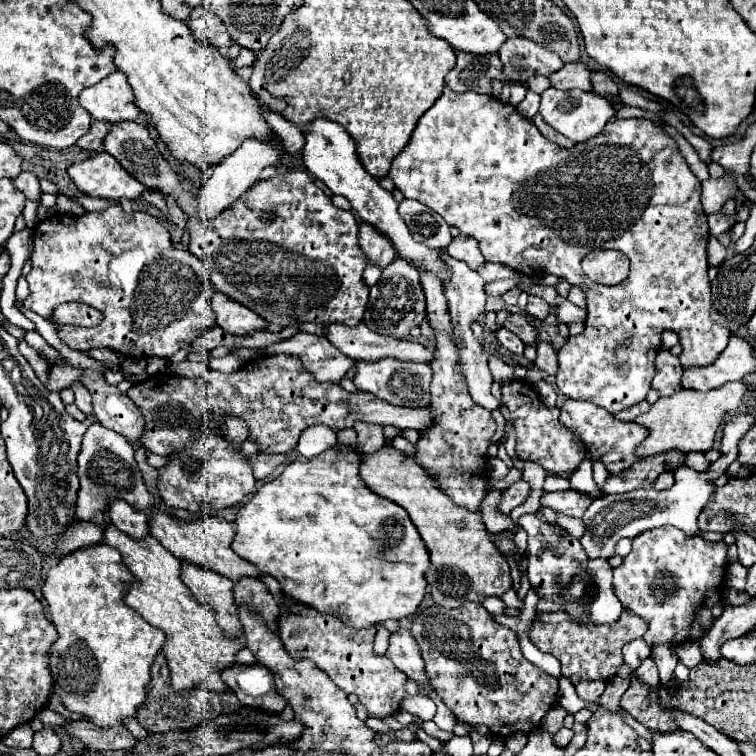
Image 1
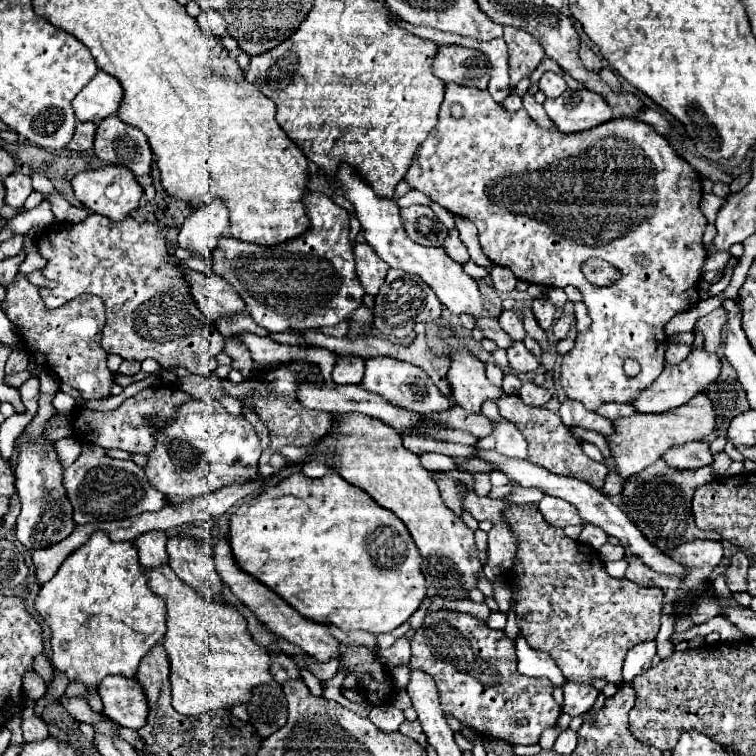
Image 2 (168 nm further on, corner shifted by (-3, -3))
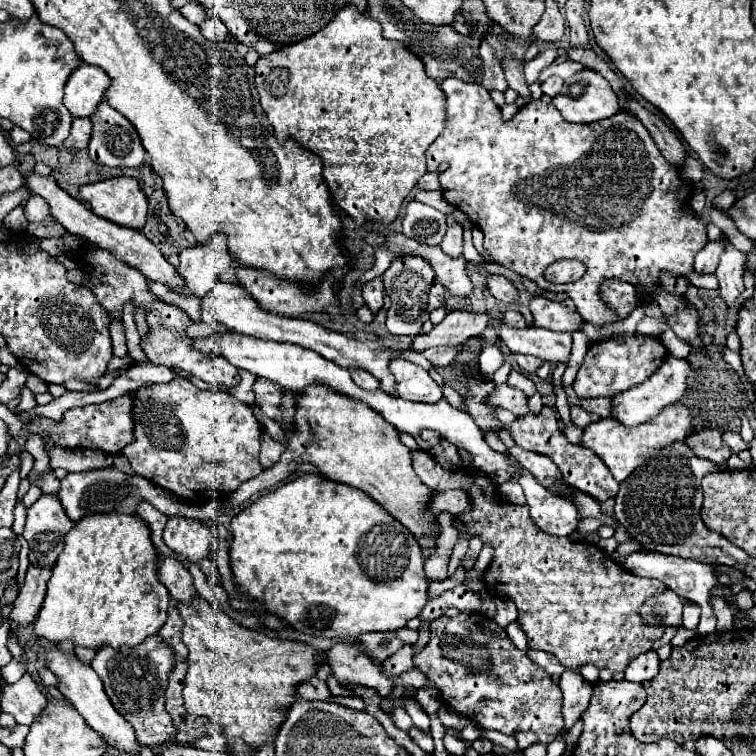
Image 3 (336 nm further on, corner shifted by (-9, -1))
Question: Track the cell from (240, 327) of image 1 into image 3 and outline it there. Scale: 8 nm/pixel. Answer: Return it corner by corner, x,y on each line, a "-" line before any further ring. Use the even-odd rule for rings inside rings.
27,174
25,176
25,186
29,188
29,192
33,192
35,196
41,196
47,204
49,204
49,212
51,216
69,232
69,234
75,234
75,236
83,236
85,240
101,246
103,250
111,252
117,260
123,260
127,264
131,264
131,268
139,268
139,272
143,272
149,280
153,282
161,282
161,284
169,284
173,286
175,290
181,290
183,286
183,280
177,276
177,270
163,258
163,254
157,250
157,246
153,246
145,236
143,232
135,232
131,228
123,228
123,226
117,226
109,220
103,220
99,216
95,216
93,212
89,212
89,206
75,200
73,196
69,196
63,188
57,186
57,182
49,176
37,176
37,174

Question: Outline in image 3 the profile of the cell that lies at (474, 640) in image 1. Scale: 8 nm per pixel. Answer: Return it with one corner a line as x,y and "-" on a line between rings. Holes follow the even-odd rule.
461,612
455,618
433,620
431,640
413,656
413,664
439,686
441,700
457,714
487,730
513,736
519,750
537,742
551,744
563,730
559,686
543,668
533,664
527,652
515,648
495,620
483,614

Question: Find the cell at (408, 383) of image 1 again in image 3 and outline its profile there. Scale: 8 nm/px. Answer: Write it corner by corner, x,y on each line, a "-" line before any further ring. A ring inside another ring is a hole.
393,358
389,370
395,376
395,388
403,400
437,404
443,398
437,382
421,366
405,358

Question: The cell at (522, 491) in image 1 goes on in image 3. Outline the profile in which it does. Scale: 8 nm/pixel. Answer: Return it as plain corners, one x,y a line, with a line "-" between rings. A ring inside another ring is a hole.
435,490
429,512
433,516
439,516
441,512
449,512
449,514
457,516
459,512
465,512
469,506
471,506
469,496
463,490
445,490
445,492

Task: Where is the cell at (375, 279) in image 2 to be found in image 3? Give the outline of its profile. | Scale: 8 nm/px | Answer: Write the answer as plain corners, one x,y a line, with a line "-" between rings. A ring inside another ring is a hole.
375,278
363,286
363,300
373,314
377,314
383,308
383,296
385,296
385,288
381,278

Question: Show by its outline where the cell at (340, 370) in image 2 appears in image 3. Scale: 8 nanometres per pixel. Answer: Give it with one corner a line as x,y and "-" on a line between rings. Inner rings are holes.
353,368
351,370
351,378
355,380
355,384
359,384
359,388
363,388
363,390
377,390
379,388
379,380
375,380
369,372
365,372
365,370
357,370
357,368

